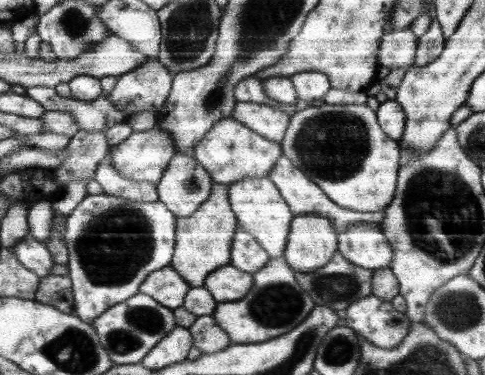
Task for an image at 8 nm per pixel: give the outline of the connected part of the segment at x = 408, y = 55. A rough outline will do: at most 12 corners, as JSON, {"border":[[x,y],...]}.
{"border":[[410,27],[381,39],[380,65],[413,66],[417,41]]}

